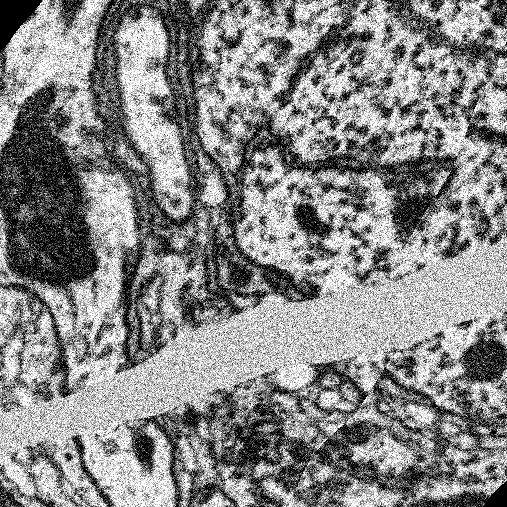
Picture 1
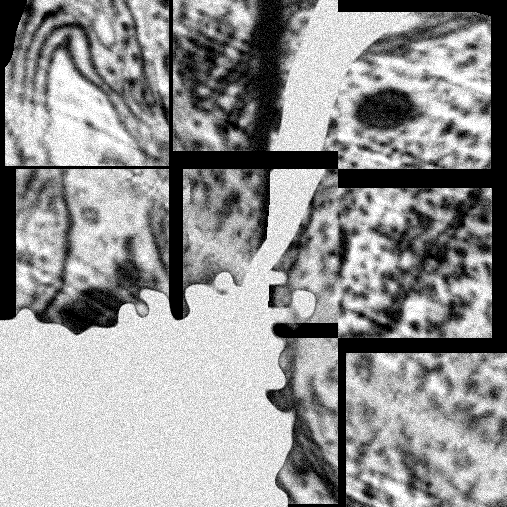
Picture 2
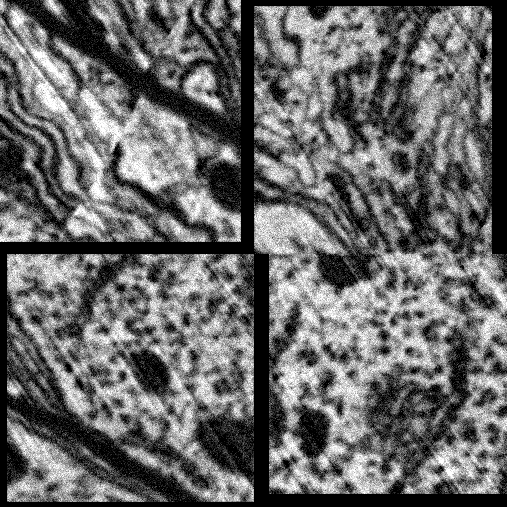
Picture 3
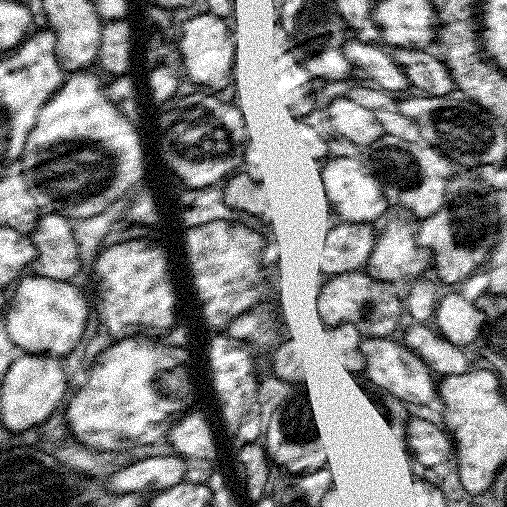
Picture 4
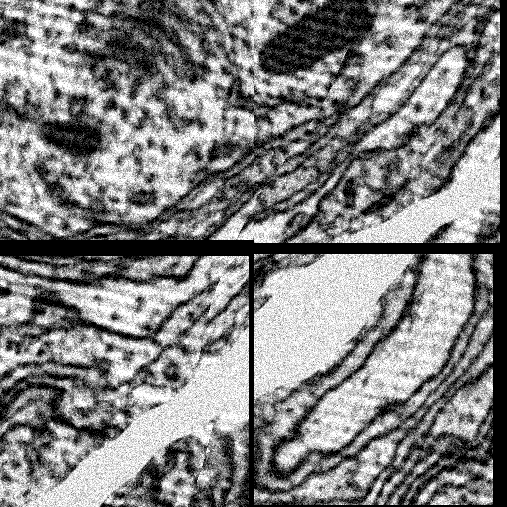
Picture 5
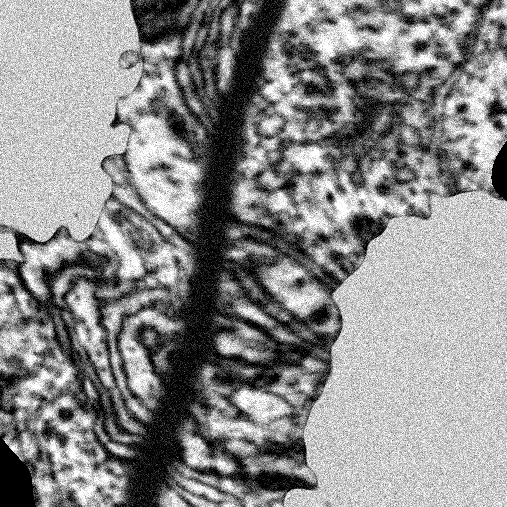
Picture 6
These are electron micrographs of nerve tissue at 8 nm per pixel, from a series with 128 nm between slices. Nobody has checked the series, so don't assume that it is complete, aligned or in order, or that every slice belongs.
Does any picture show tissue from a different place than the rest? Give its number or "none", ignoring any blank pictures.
4

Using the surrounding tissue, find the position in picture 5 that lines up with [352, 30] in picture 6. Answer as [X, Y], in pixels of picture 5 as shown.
[72, 6]

